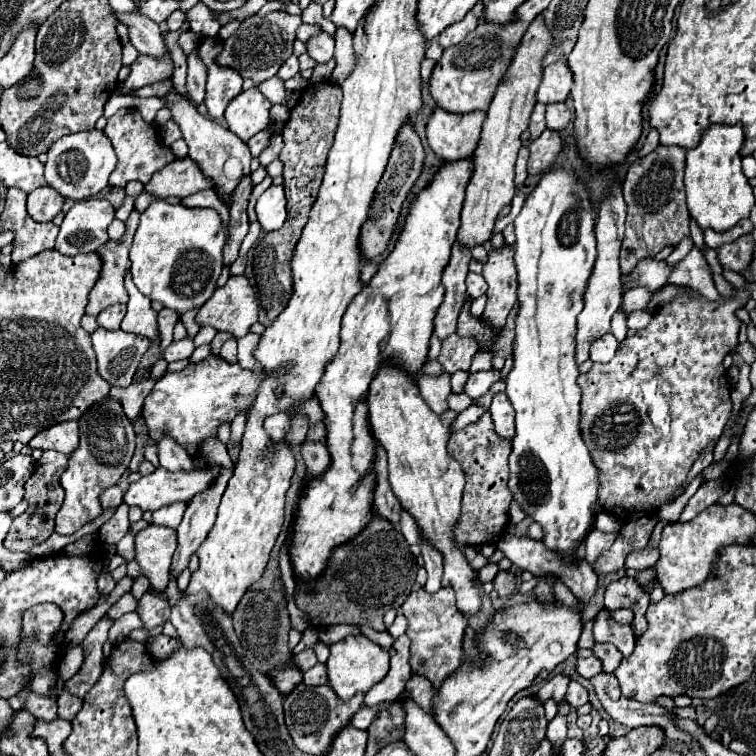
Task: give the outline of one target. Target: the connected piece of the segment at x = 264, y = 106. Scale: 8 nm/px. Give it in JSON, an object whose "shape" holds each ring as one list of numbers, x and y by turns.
{"shape":[[251,87,231,99,225,111,225,119,229,129,247,141,269,125,269,109,269,99,259,91,259,87]]}

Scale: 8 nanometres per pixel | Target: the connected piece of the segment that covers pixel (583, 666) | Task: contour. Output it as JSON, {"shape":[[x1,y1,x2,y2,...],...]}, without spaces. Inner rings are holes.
{"shape":[[587,657,587,659,577,659,577,671,583,675,583,677,587,677,587,679,591,679,595,673,603,673,603,665,599,663,599,659,595,659,595,657]]}

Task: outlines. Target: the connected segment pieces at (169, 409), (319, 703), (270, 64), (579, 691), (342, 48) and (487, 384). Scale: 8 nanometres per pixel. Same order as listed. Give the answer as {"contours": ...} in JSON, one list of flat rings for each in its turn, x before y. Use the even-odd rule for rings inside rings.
{"contours":[[[211,355,201,363,191,363,179,373,165,373,151,393,145,397,143,417,155,443,163,429,179,445,199,445,217,435,223,423,231,423,239,413,249,413,259,385,267,379,267,371,249,371,241,365,231,365,225,359]],[[299,683,287,697,285,697,285,703,283,703,283,709,285,709,285,723,287,723,287,729,293,737,293,743,309,753,309,755,323,755,323,751,331,745,331,741,335,739,335,735,351,725,351,719,353,715,363,707,363,693,355,695,355,699,343,703,335,691,331,691,329,685,323,685,323,687,309,687,309,685,303,685]],[[273,11,269,15,261,17,249,17,241,23,241,27,225,41,225,49,219,55,219,63,233,67,239,71,241,77,253,79,257,85,271,79,279,67,293,55,293,41,295,33,301,25,299,15,289,15,287,11],[235,53,235,57,233,57]],[[571,681,571,683,569,683,569,689,567,689,565,699,569,701,569,705,571,705,573,709,577,709,579,705,583,705,583,703,587,703,587,701,589,701,589,693,587,693,587,689,585,689,581,683]],[[337,29,335,33,335,61,337,65,331,73,331,81,341,85,357,65,357,57,353,51,353,35,343,29]],[[489,369,489,371,481,371,481,373,471,373,467,383,465,383,465,387,463,387,463,393,469,395,471,399,477,399,477,397,485,395,491,389,491,385,495,381,499,381,499,379,501,379,501,371,497,371,497,369]]]}

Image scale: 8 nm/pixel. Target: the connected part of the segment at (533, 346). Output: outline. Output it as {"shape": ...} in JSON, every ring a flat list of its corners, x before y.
{"shape":[[565,167,549,171,533,193,525,199,521,213,515,217,515,265,519,275,517,299,521,303,517,315,517,339,513,343,513,369,505,377,507,397,515,409,517,433,509,455,509,489,527,517,543,529,543,543,563,557,573,557,579,543,591,531,597,515,599,471,591,463,589,451,581,439,581,389,577,385,579,369,575,365,575,319,583,309,583,293,595,263,595,213,591,209,585,187,577,183,575,173]]}

